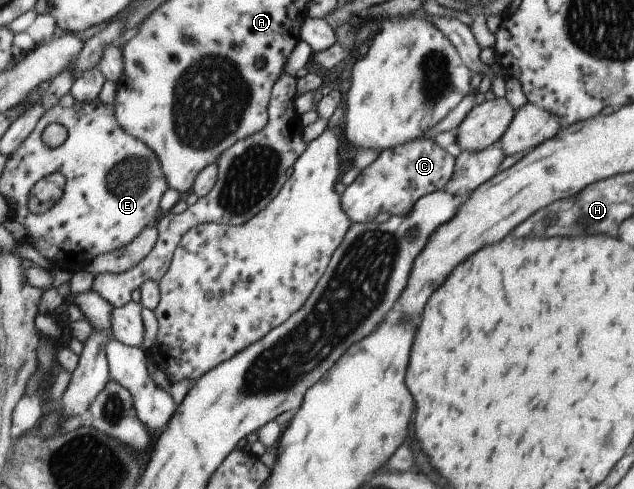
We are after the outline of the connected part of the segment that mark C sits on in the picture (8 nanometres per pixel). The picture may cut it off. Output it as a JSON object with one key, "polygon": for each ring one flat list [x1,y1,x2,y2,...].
{"polygon":[[421,138,383,150,342,194,345,213,354,222,364,224,374,222,383,212,391,216,406,216,422,197,443,190,452,180,455,168,456,157,432,139]]}

